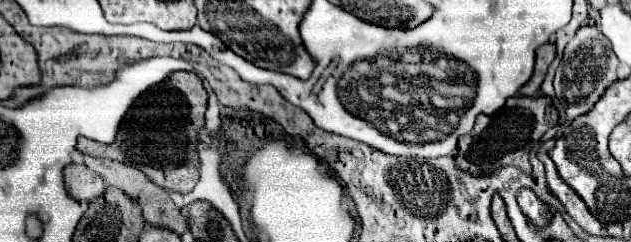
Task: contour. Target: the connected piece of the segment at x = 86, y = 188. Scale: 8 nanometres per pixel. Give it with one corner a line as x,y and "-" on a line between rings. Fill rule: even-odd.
68,165
64,167
64,183
70,197
78,201
90,201
104,191
104,181
100,175
90,171
86,165

